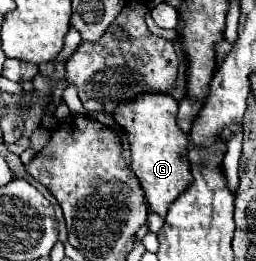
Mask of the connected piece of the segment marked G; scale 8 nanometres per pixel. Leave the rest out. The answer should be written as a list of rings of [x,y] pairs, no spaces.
[[[141,95],[133,103],[123,103],[113,113],[115,121],[129,135],[131,169],[137,175],[149,209],[165,219],[169,205],[193,183],[187,159],[189,137],[177,127],[177,101],[171,95]]]

